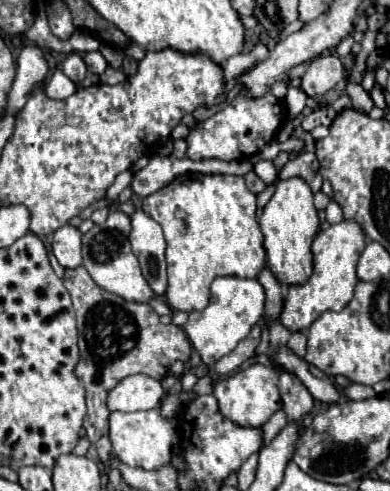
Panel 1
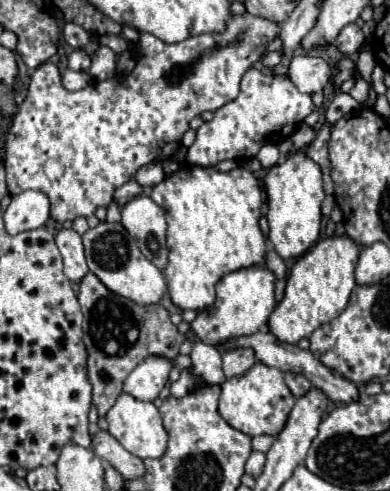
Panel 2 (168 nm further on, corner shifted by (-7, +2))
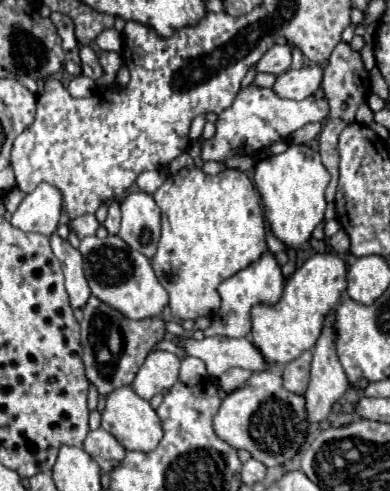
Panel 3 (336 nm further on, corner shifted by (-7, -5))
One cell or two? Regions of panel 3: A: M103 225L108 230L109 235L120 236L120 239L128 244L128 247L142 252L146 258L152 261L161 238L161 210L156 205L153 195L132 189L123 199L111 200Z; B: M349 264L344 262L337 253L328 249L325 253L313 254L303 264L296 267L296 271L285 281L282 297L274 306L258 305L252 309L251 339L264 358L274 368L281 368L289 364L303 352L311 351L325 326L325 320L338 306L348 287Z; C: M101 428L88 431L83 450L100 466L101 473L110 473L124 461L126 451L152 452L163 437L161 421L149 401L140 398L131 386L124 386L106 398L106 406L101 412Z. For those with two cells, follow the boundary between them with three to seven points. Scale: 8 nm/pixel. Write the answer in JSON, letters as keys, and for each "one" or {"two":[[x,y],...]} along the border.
{"A":{"two":[[120,200],[120,225],[117,234]]},"B":"one","C":{"two":[[100,428],[105,429],[126,450]]}}

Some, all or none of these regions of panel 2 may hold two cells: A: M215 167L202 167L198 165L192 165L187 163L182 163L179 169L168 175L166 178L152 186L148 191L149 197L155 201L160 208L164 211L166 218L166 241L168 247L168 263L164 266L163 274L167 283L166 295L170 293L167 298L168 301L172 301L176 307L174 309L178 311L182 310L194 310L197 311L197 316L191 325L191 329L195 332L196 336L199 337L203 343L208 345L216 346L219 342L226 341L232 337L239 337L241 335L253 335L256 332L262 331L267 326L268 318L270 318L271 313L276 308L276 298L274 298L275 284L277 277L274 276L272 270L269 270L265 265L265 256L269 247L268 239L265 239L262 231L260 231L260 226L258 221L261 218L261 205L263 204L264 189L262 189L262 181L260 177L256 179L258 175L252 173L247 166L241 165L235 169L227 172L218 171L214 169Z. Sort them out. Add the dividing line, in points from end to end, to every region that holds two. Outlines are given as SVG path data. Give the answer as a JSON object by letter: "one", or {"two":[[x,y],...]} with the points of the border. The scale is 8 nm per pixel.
{"A":{"two":[[264,264],[253,264],[227,272],[214,286],[215,297],[213,302],[198,312]]}}

